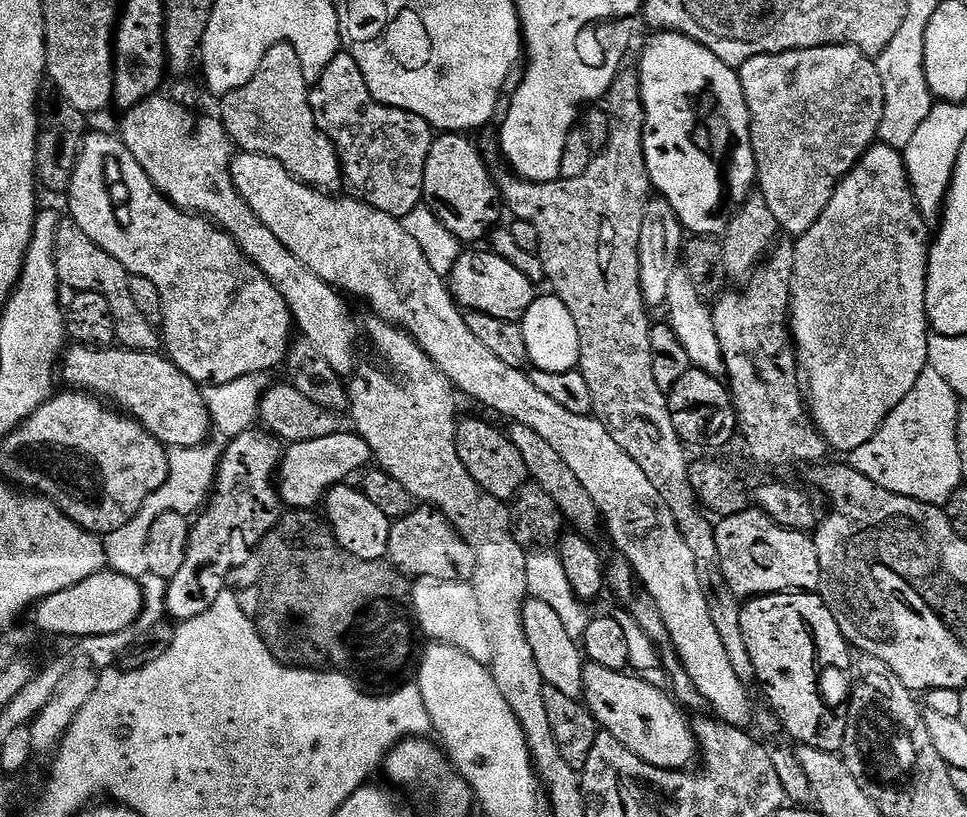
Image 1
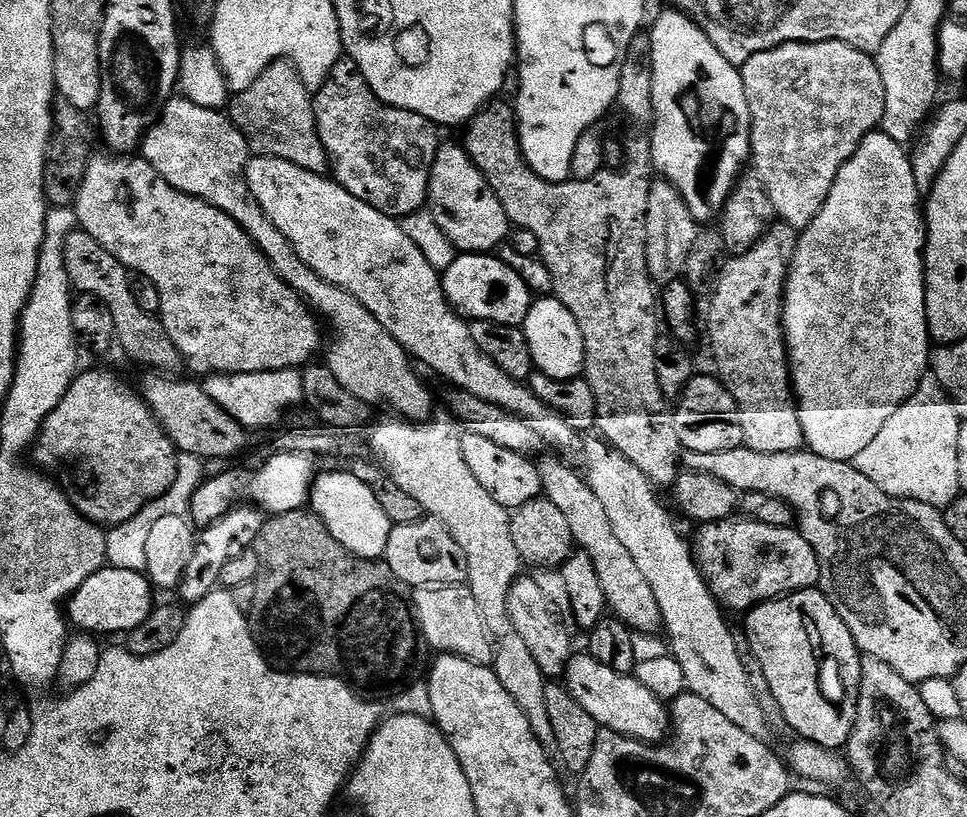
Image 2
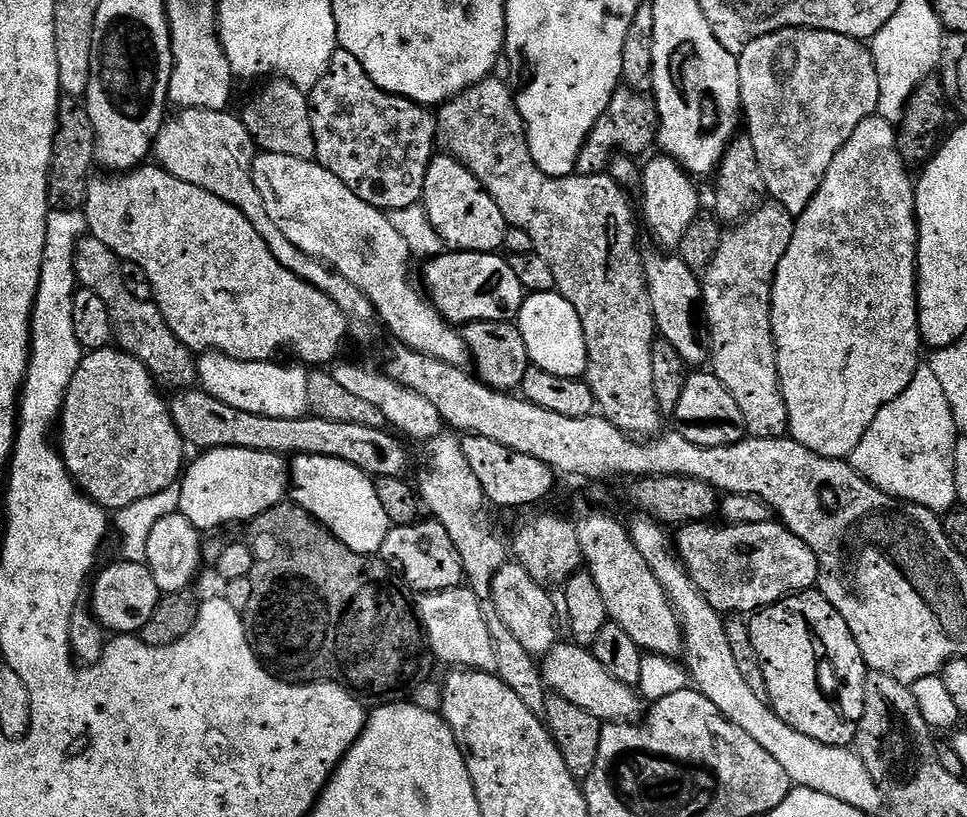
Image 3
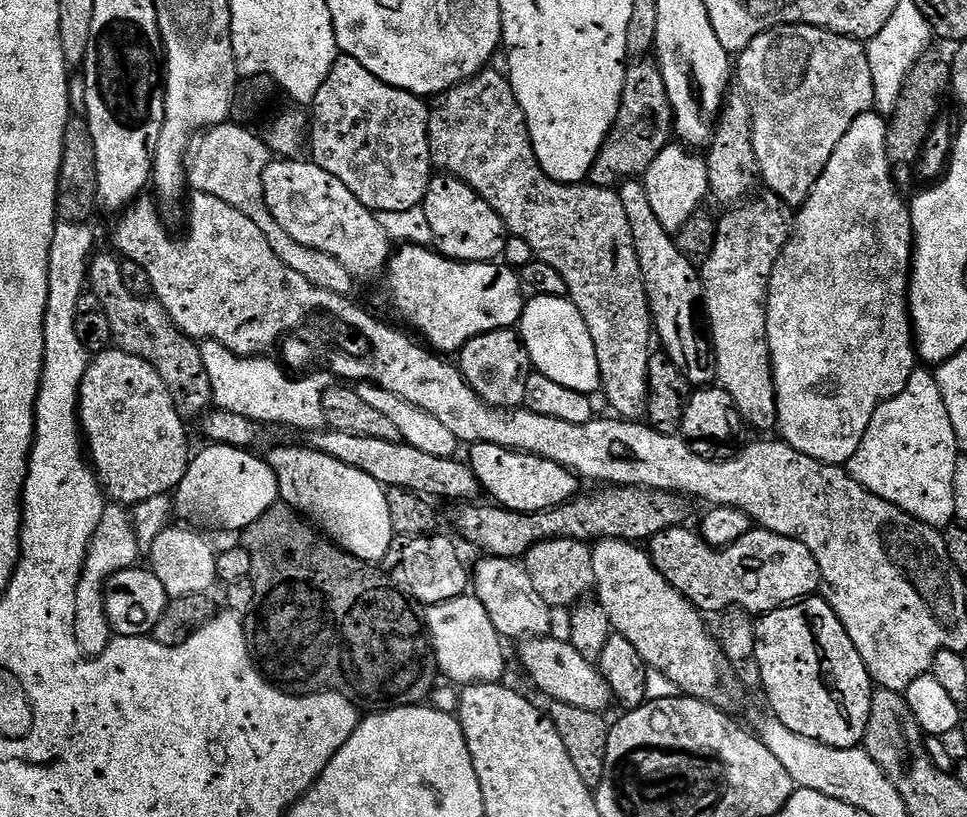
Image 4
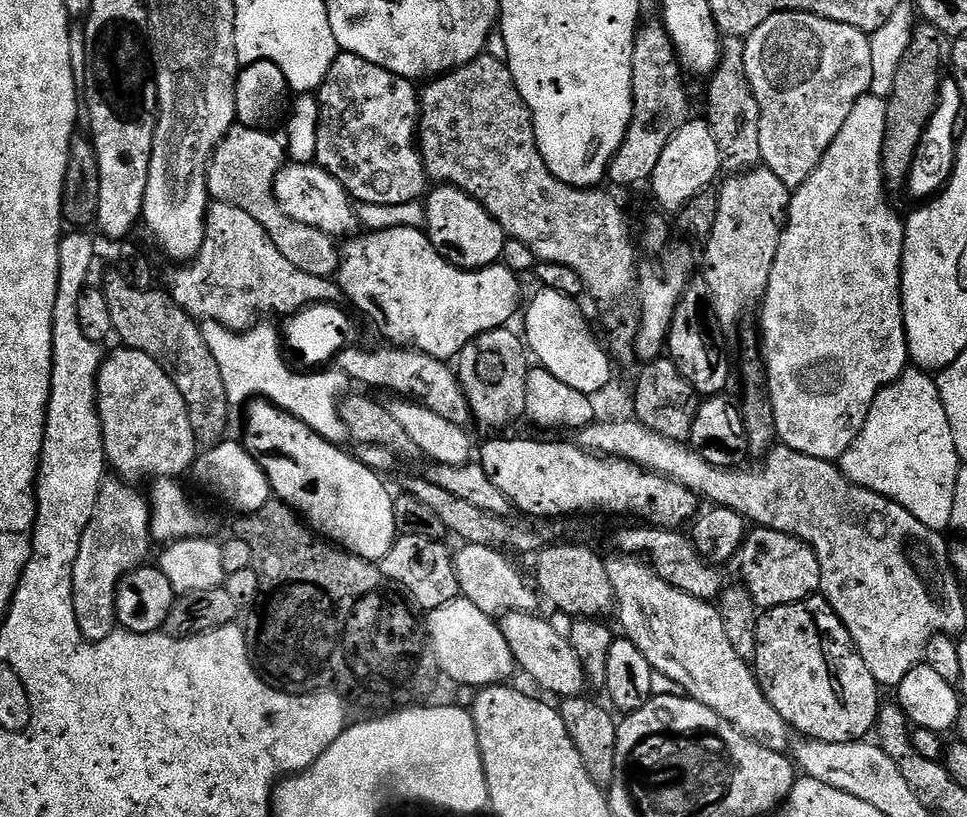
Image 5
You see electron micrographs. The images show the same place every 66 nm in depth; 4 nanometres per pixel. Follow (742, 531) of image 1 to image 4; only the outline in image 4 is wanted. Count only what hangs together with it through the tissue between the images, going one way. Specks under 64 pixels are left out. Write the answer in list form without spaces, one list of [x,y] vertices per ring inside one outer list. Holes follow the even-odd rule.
[[[681,526],[662,530],[650,539],[650,555],[654,566],[681,592],[694,601],[701,613],[723,614],[729,608],[743,608],[753,614],[772,612],[786,604],[795,604],[821,591],[820,567],[794,538],[768,532],[756,526],[742,538],[725,548],[713,548],[699,531]]]

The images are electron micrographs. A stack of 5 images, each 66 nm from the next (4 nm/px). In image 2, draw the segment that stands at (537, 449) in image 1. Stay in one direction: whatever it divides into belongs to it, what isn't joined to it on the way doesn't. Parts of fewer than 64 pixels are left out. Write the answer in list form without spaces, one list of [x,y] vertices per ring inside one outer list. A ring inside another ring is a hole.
[[[541,455],[536,460],[536,469],[542,478],[543,495],[565,516],[570,526],[570,534],[575,547],[585,552],[598,570],[598,582],[602,582],[602,594],[606,594],[611,615],[627,624],[633,633],[660,632],[662,621],[658,598],[654,598],[654,590],[642,578],[642,570],[634,566],[634,558],[630,558],[630,550],[622,546],[618,534],[614,534],[614,526],[610,526],[610,517],[606,515],[606,506],[594,494],[587,479],[575,467],[571,468],[564,460],[556,456]]]

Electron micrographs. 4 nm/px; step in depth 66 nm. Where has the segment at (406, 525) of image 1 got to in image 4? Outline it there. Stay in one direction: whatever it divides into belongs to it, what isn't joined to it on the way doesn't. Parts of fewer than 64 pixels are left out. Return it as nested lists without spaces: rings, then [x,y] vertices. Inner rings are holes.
[[[444,535],[410,536],[401,539],[388,552],[387,567],[393,568],[391,571],[395,579],[407,589],[417,605],[431,606],[450,602],[469,591],[470,572],[469,569],[464,569],[464,560],[456,549],[457,541],[455,539],[452,541],[450,537]]]

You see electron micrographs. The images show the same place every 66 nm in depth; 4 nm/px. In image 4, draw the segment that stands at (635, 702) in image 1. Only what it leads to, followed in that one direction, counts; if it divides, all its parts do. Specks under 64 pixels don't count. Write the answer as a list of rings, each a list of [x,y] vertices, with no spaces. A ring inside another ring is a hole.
[[[552,634],[533,636],[519,645],[520,660],[529,678],[548,695],[549,701],[561,700],[591,712],[607,713],[608,703],[613,703],[614,697],[599,667],[593,661],[582,658],[567,639],[555,640],[554,637]]]

